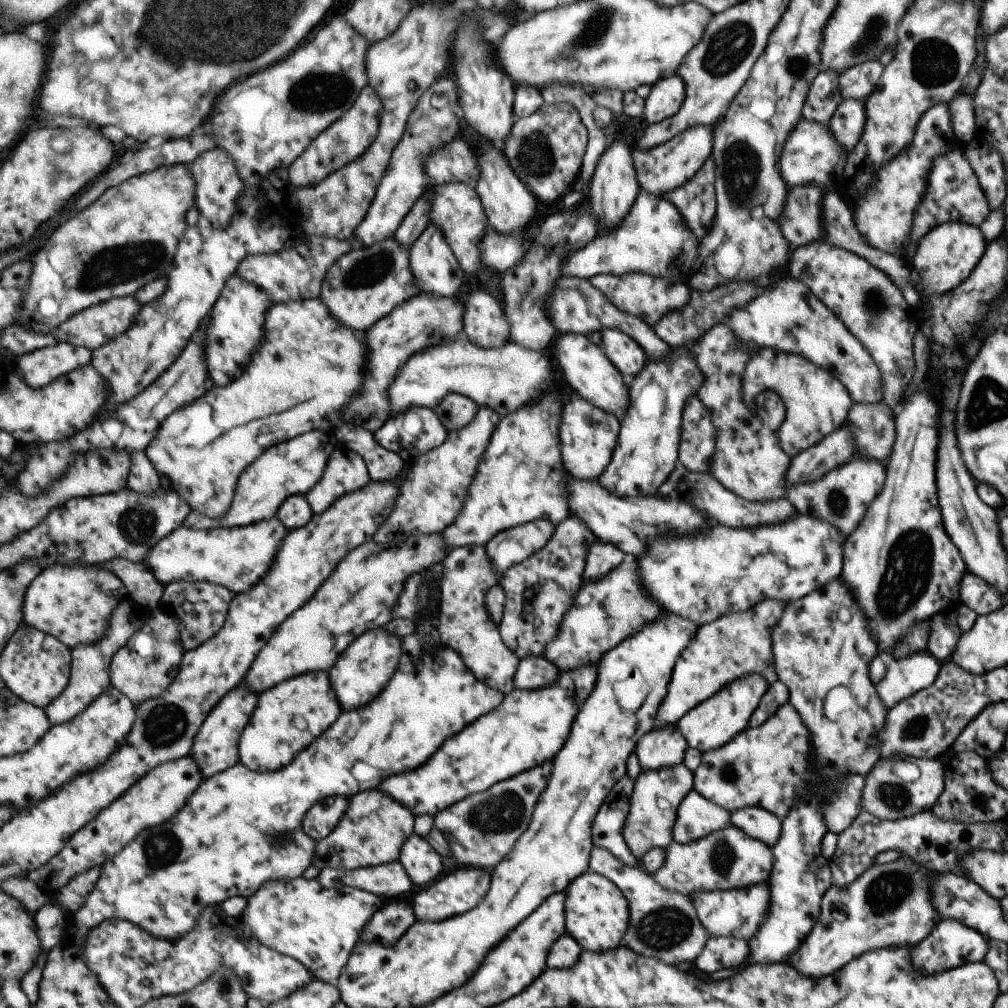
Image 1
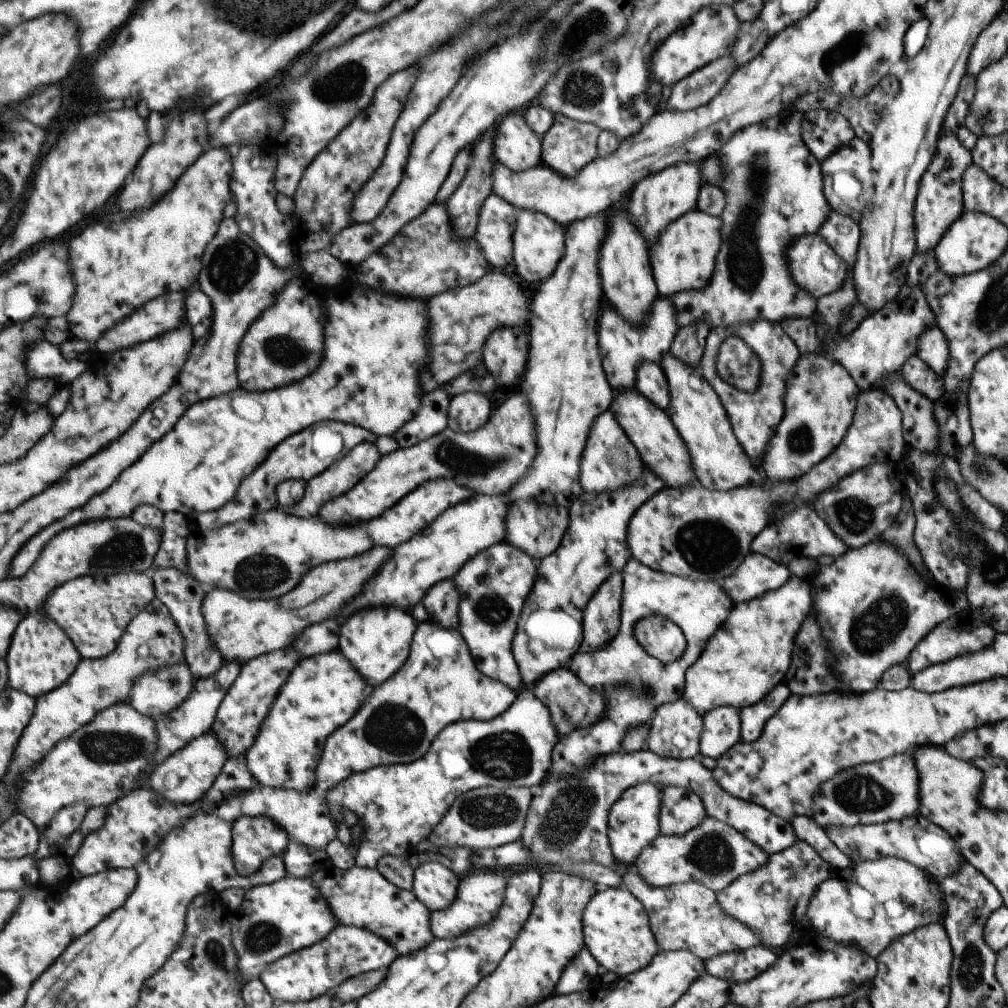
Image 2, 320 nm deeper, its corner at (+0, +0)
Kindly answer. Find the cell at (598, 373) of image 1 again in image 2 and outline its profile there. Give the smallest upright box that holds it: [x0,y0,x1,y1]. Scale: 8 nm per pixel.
[611,390,693,488]

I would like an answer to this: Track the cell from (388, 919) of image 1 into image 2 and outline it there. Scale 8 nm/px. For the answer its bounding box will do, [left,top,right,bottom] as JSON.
[260,925,399,1002]

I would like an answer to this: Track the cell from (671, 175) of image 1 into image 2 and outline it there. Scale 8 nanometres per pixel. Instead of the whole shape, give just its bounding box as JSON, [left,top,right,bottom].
[625,160,702,246]

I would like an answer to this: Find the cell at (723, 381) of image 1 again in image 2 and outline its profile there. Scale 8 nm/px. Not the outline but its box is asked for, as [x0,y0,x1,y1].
[697,320,799,467]

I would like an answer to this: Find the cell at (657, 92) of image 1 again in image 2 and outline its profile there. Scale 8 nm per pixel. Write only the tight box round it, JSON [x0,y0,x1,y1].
[667,55,733,111]

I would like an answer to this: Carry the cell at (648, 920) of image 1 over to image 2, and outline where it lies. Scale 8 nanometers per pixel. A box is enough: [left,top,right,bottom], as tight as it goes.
[620,869,761,961]

